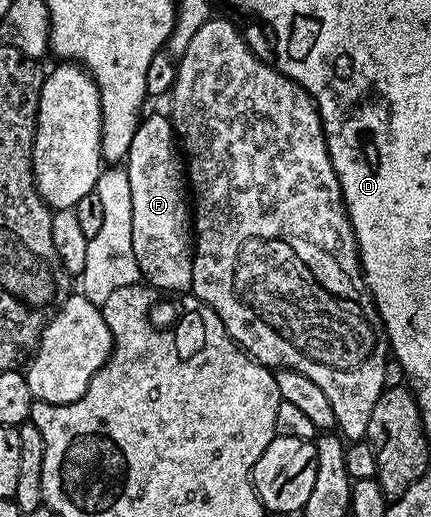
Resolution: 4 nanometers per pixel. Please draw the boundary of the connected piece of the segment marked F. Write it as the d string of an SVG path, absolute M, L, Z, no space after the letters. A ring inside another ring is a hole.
M152 113L141 120L126 158L130 179L130 203L132 204L132 242L134 259L140 268L140 276L157 291L169 289L172 293L187 294L192 287L192 255L194 229L190 221L190 189L186 184L186 165L178 148L178 138L171 120L160 113Z

